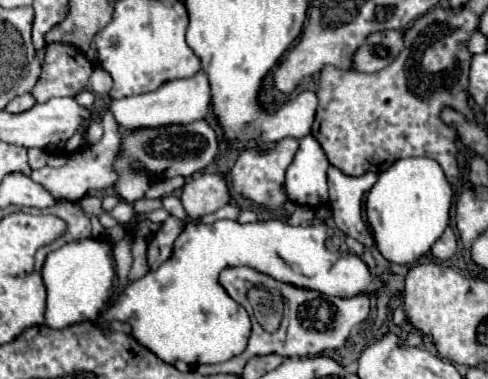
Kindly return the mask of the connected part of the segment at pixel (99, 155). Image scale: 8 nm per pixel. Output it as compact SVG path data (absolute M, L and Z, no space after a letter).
M104 112L102 126L104 126L104 138L96 146L88 146L84 150L74 152L62 168L44 166L40 170L32 170L30 178L34 182L38 182L44 190L48 190L54 198L62 198L62 200L80 200L82 196L86 196L86 192L112 188L112 184L118 178L114 172L114 160L120 152L120 132L118 132L116 120L110 112Z

